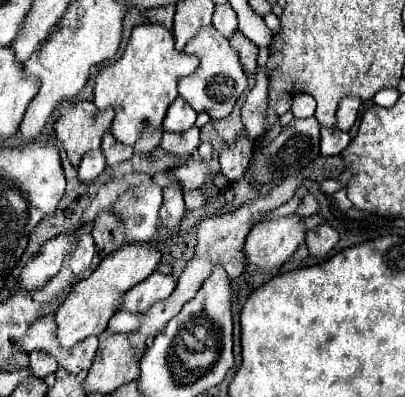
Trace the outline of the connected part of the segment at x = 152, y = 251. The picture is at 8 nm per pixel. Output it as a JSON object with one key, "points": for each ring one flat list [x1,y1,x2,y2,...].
{"points":[[148,243,124,245,118,251,104,257,88,279,82,279,76,285,72,285,70,293,66,295,66,299,58,305,58,309,54,313,56,337,58,337,60,345,64,349,70,349,74,343,86,339,88,335,102,333,108,325,108,319,118,309,118,303,120,303,122,295,130,287,134,287,136,283,144,281,156,269,160,257,162,257,160,251,152,245,148,245]]}

